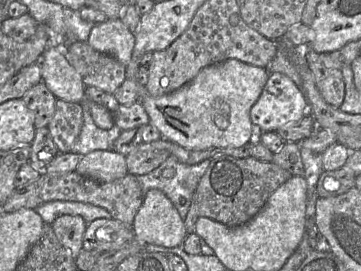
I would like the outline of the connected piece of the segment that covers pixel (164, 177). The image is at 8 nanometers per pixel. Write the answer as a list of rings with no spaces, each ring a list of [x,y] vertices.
[[[172,154],[148,174],[138,175],[143,197],[150,189],[161,190],[172,202],[184,220],[193,201],[200,179],[205,174],[210,160],[196,165],[181,163]]]

